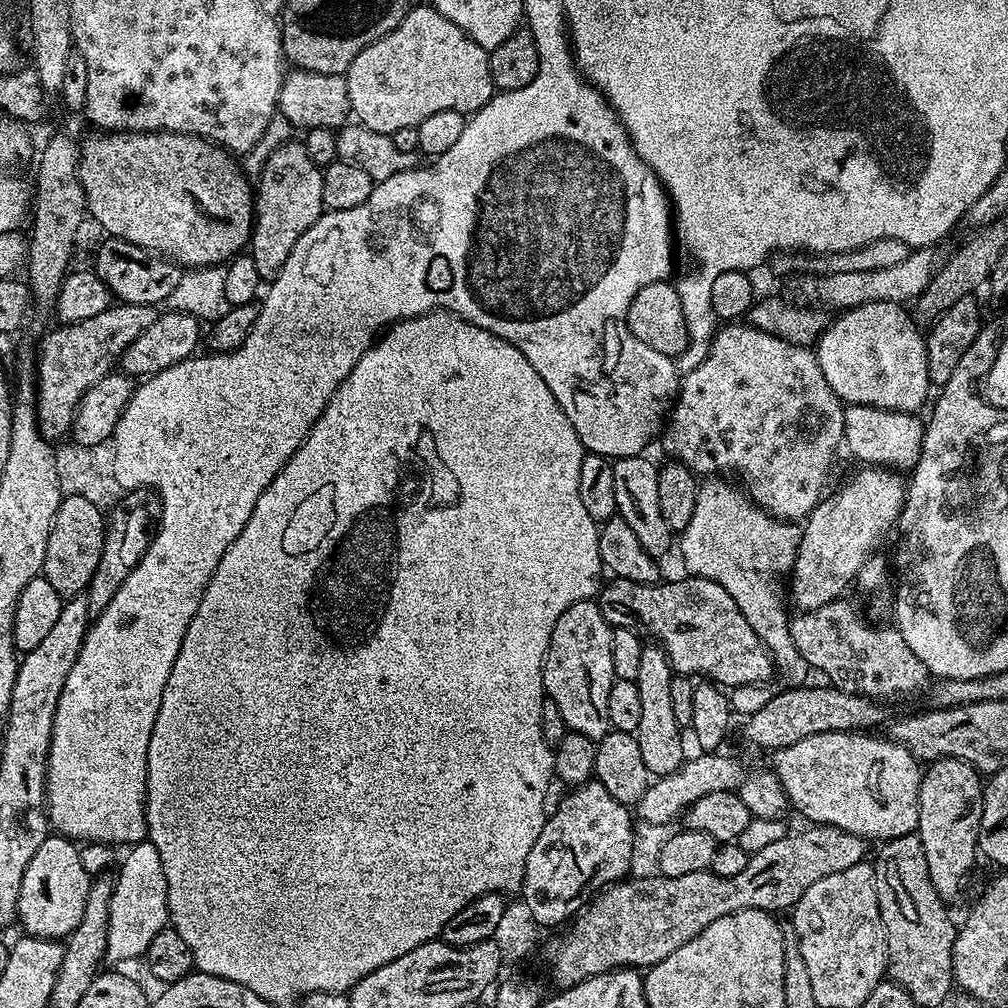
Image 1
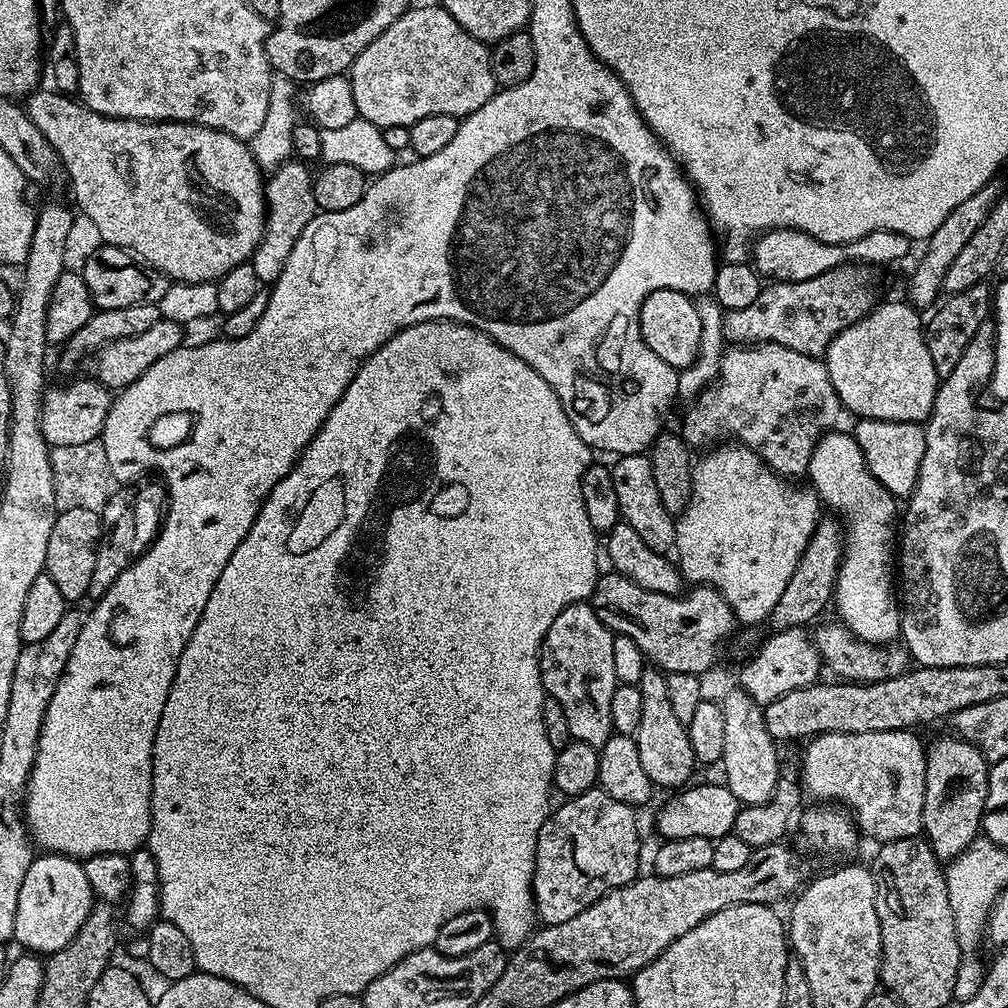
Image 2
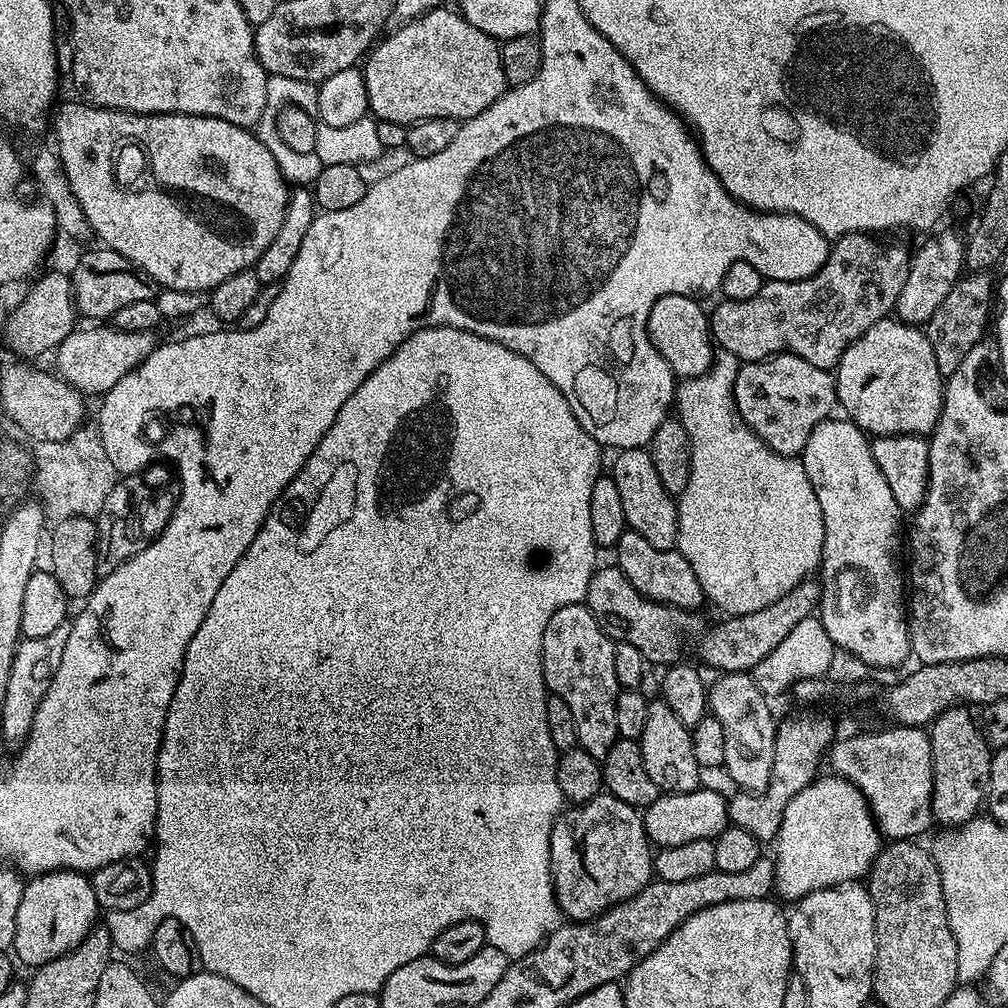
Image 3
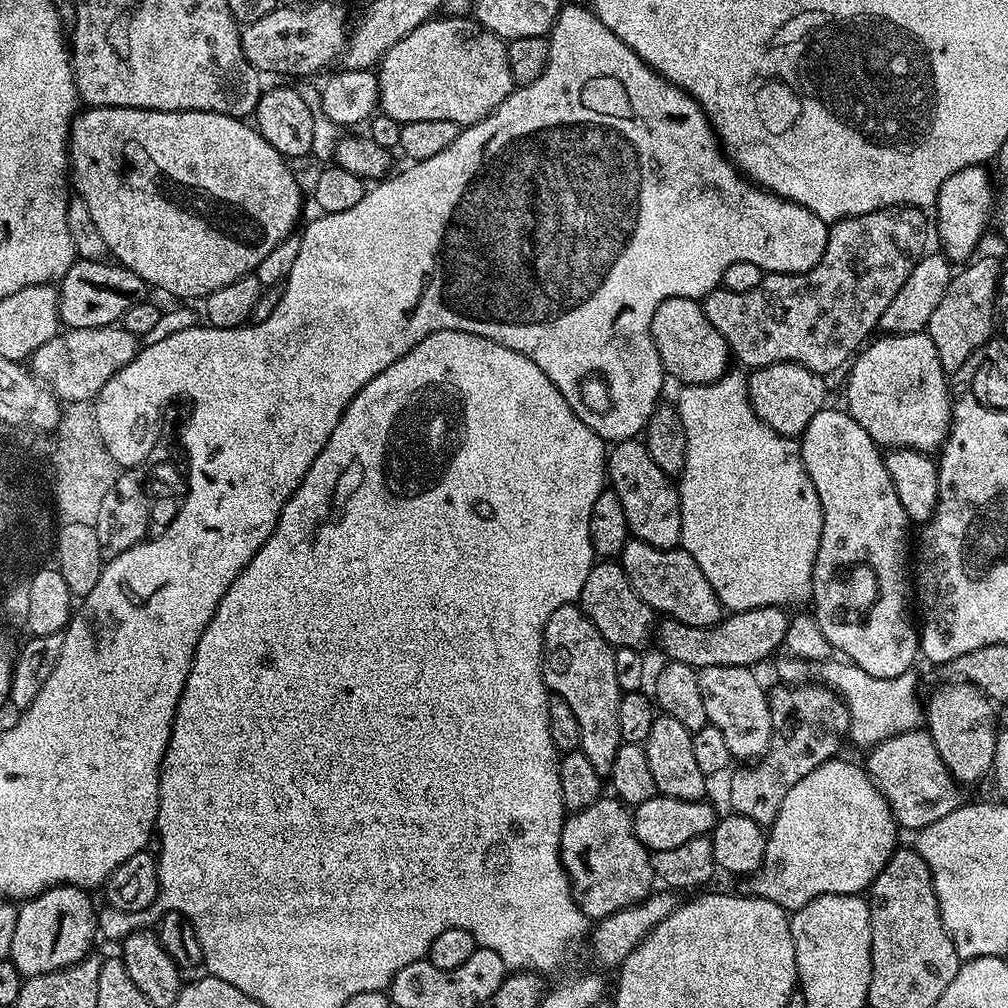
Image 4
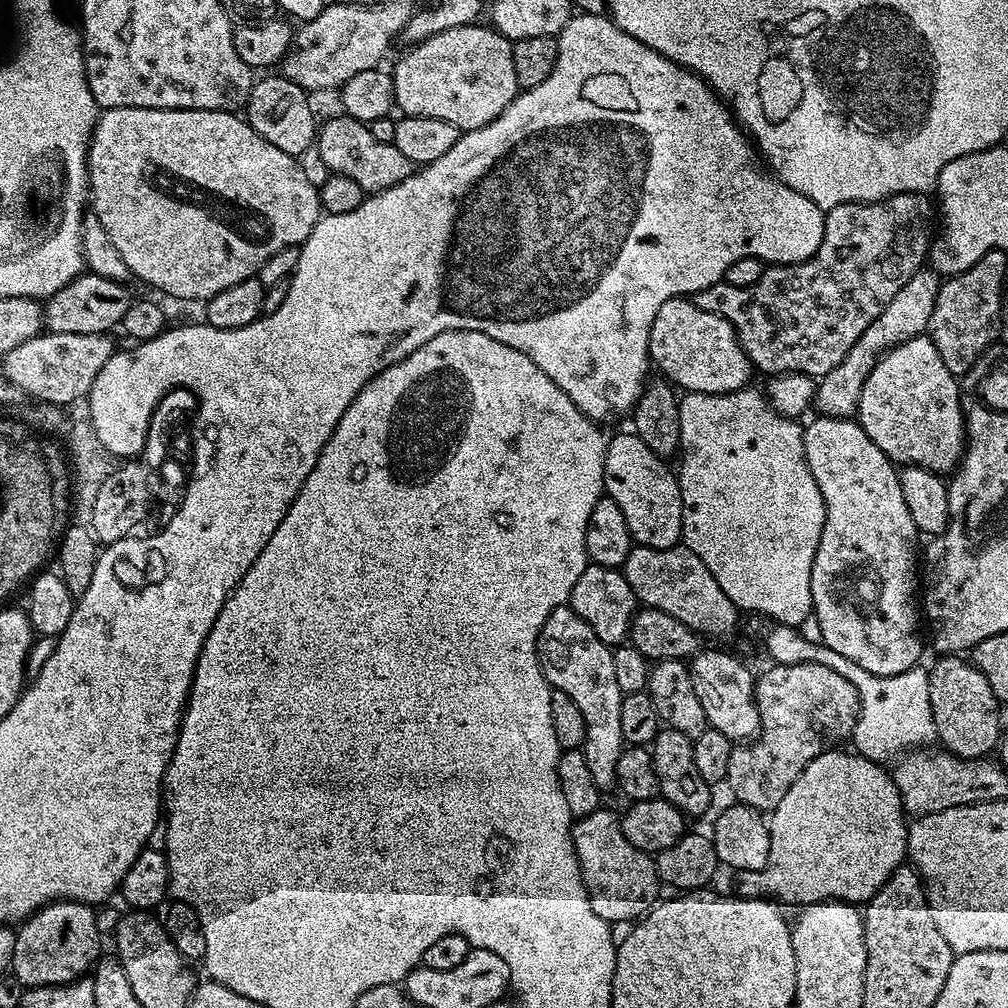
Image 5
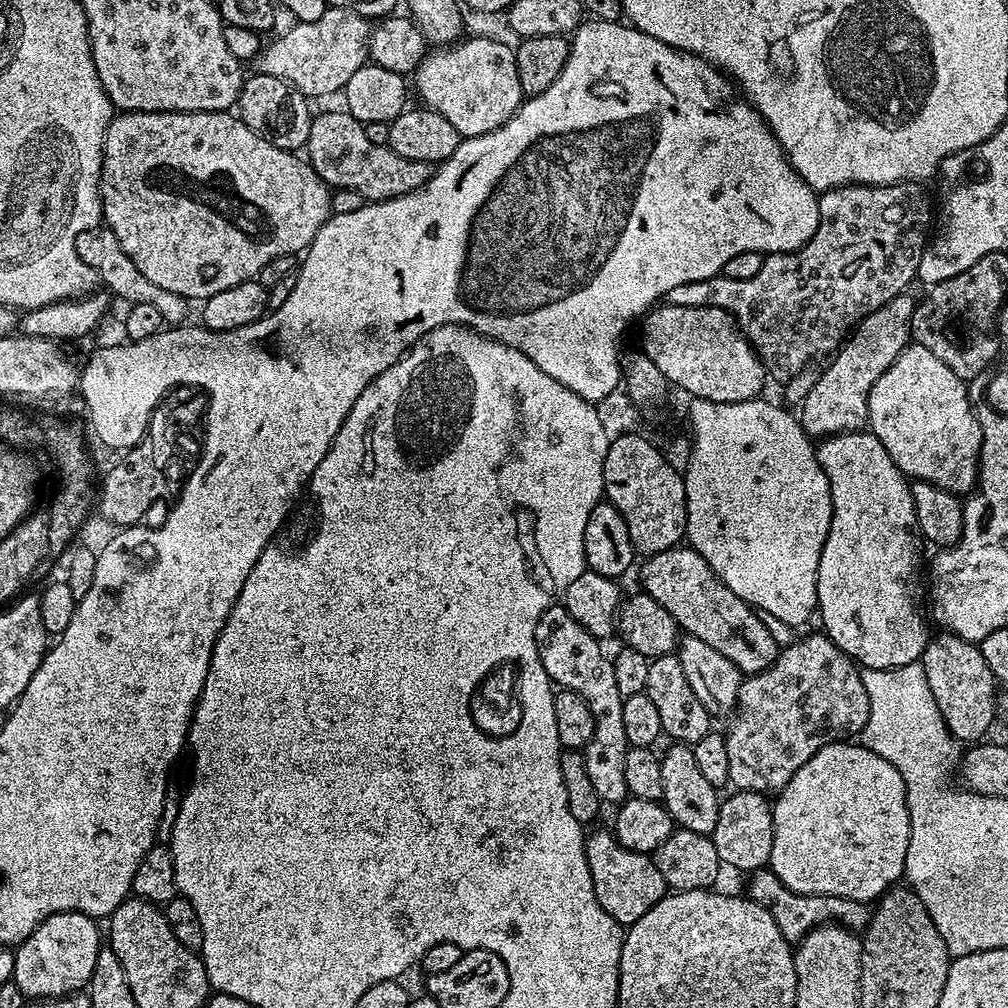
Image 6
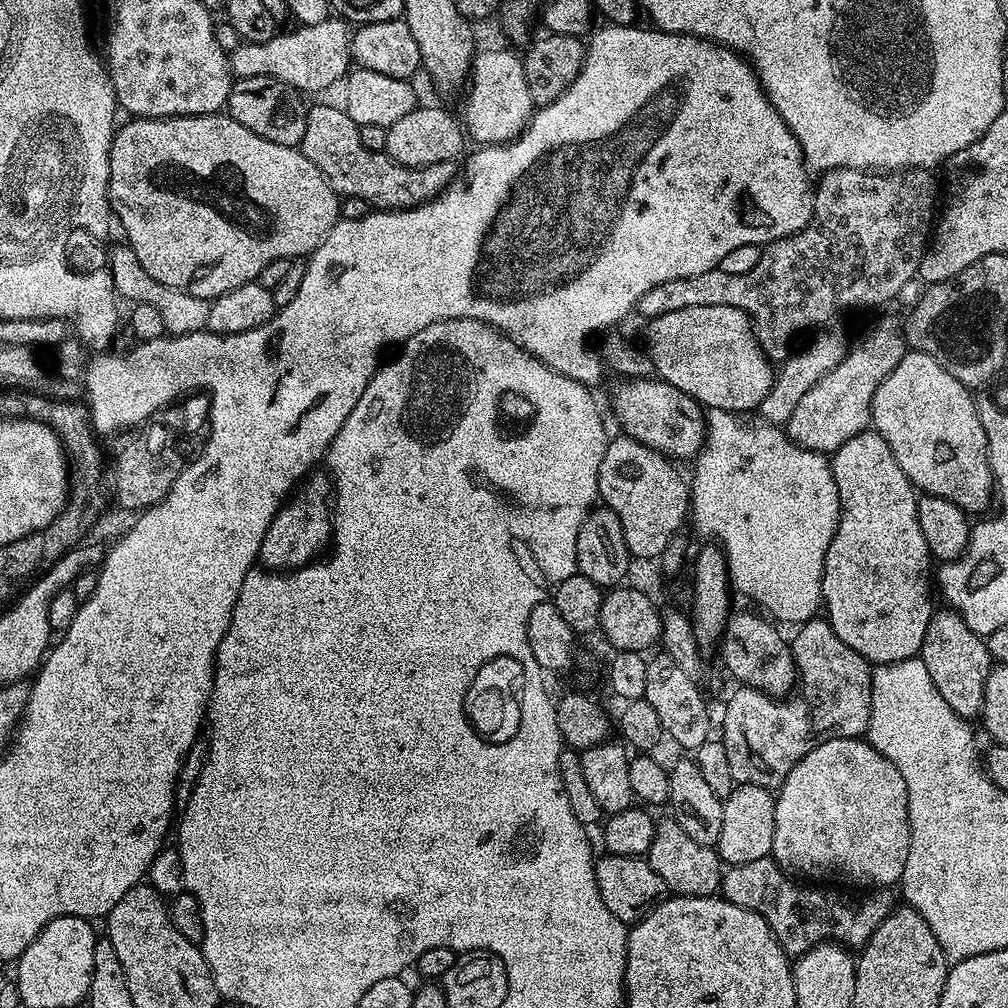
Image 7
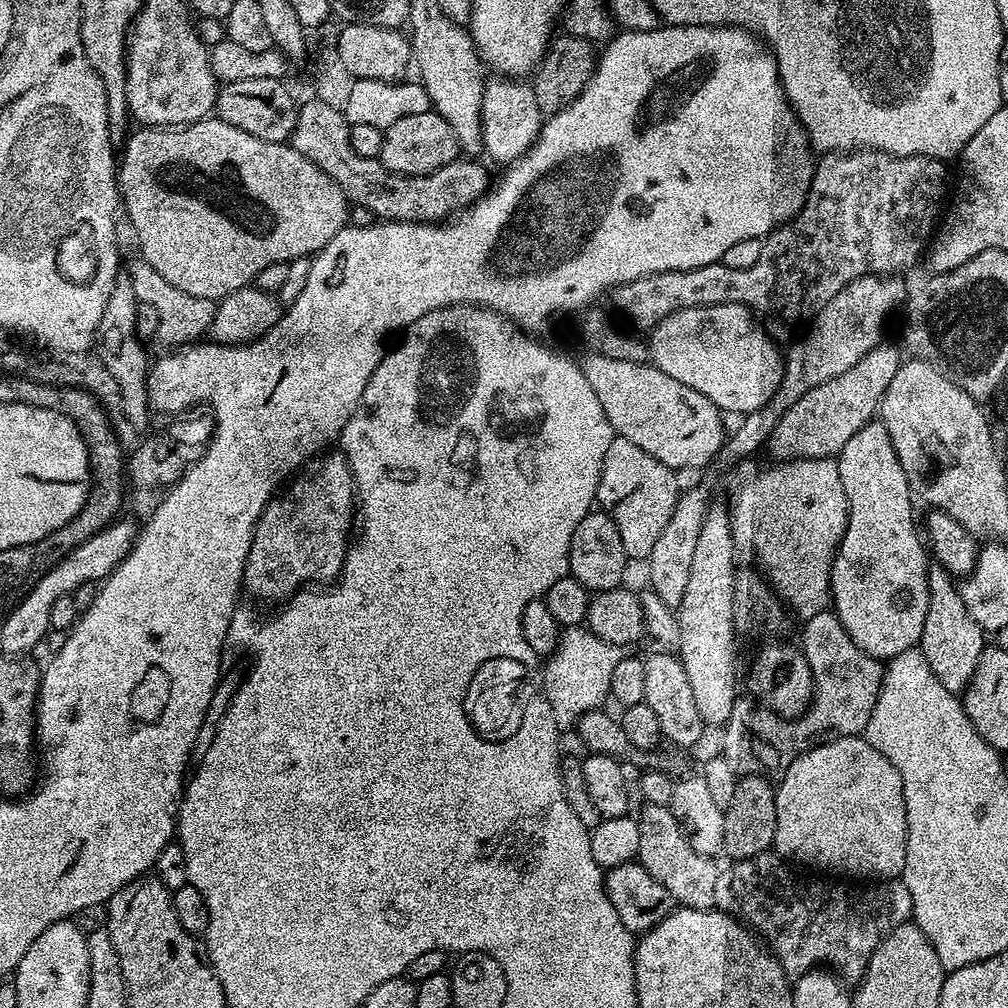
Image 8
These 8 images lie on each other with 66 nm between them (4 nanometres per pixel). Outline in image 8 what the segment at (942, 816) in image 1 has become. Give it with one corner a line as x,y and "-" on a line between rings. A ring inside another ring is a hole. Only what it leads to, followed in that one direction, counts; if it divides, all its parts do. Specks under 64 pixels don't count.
929,563
926,622
922,622
918,647
926,662
930,662
930,670
934,670
938,682
942,682
946,690
960,694
971,683
986,647
984,639
985,630
974,622
974,618
970,618
970,610
966,610
966,602
962,602
962,594
953,573
946,571
940,563

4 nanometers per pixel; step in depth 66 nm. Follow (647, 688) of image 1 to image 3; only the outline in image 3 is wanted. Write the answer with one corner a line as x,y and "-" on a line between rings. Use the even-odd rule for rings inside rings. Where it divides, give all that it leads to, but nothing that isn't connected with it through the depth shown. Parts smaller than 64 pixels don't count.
649,699
646,726
638,743
642,750
642,762
646,762
646,770
661,793
692,792
701,787
702,769
694,758
692,733
686,726
682,726
682,722
678,722
674,710
670,710
670,706
666,706
664,700

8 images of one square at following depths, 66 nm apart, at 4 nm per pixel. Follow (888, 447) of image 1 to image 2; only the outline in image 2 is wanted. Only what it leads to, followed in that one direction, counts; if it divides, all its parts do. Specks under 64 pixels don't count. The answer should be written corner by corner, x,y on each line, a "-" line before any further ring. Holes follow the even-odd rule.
857,419
855,423
854,435
858,446
864,451
866,466
870,470
870,474
874,474
874,478
878,478
878,482
890,495
897,498
911,496
918,482
922,454
926,454
925,425
914,422
861,419

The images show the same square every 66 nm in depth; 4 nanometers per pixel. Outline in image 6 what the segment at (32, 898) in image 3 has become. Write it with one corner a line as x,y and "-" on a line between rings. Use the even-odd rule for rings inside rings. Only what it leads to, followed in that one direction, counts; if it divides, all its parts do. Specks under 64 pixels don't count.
56,912
46,918
15,949
16,961
12,971
18,990
22,990
25,998
55,998
71,996
87,989
90,978
94,974
94,962
98,962
98,954
102,947
102,932
96,929
97,921
81,912

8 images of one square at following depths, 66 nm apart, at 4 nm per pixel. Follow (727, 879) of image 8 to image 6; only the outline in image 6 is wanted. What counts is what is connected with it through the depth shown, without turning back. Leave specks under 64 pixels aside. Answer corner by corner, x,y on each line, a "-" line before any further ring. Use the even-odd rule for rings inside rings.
768,866
757,868
747,880
747,899
758,902
763,908
770,910
770,918
774,918
774,922
778,922
778,930
782,930
782,938
790,942
803,940
813,928
822,924
834,923
849,930
863,930
868,927
870,908
863,900
837,896
803,896
784,885

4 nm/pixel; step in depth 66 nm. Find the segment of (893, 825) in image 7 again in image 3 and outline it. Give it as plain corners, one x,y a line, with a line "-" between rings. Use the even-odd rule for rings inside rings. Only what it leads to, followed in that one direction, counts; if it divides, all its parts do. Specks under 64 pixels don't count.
821,775
808,784
806,790
794,794
794,798
790,798
790,806
786,806
782,814
782,826
774,841
774,892
781,901
795,902
823,888
836,888
840,884
863,881
871,872
876,856
882,851
882,833
858,786
838,775
827,775

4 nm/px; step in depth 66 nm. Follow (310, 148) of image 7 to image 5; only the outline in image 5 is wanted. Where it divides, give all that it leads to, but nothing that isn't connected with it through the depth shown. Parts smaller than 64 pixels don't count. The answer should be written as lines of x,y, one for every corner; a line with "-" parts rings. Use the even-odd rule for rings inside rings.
347,114
339,115
319,125
314,141
314,152
320,155
320,160
328,167
329,173
354,178
354,182
358,182
358,186
362,186
366,194
385,192
387,188
398,186
398,182
412,175
414,166
410,158
406,158
406,154
398,150
398,146
376,141
365,121
355,120

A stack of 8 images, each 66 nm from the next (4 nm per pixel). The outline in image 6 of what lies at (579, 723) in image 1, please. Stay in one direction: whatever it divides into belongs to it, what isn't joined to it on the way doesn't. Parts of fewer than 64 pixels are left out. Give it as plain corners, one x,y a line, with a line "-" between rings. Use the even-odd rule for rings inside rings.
563,603
551,604
538,618
536,627
536,645
542,658
542,666
546,670
553,685
563,691
578,694
586,706
590,706
592,715
592,737
583,748
586,774
590,777
594,791
605,804
619,806
629,799
626,790
626,754
629,750
626,729
622,723
622,706
624,697
620,695
614,679
614,666
609,653
604,653
601,641
591,636
564,609

